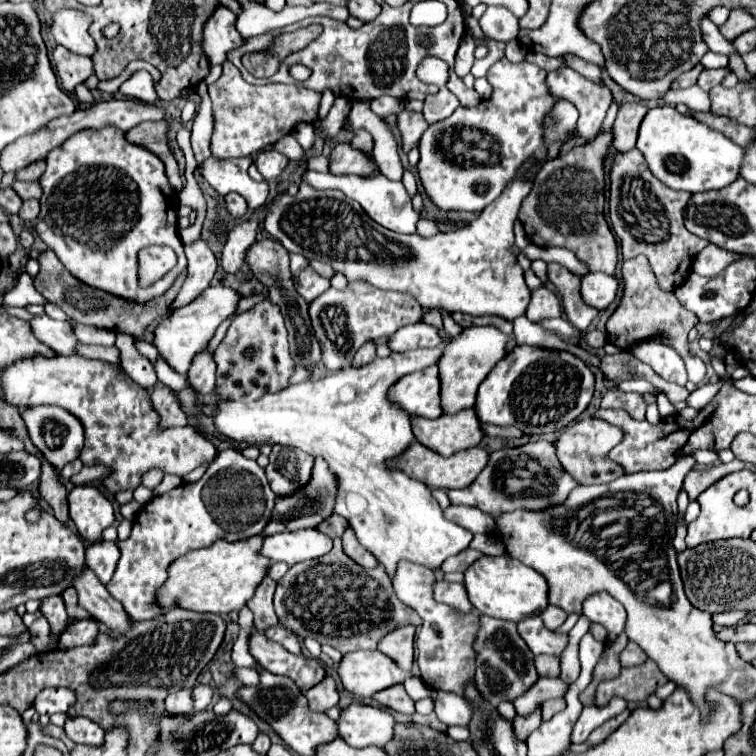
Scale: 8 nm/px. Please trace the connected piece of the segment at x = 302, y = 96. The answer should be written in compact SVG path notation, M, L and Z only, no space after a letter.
M226 61L222 67L222 77L208 87L214 115L212 157L246 157L274 145L298 123L314 123L318 119L320 95L316 95L316 91L296 85L250 85L230 61Z

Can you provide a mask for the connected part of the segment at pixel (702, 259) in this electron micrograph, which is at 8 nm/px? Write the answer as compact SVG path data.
M708 245L704 251L700 251L694 259L694 271L702 277L716 277L728 263L732 263L732 259L736 259L740 255L724 251L716 245Z

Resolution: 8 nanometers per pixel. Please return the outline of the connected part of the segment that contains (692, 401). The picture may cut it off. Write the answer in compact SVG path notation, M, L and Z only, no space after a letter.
M710 383L700 385L694 393L690 393L690 397L688 397L688 405L694 407L694 409L702 409L702 407L704 407L716 393L718 393L718 385L710 385Z

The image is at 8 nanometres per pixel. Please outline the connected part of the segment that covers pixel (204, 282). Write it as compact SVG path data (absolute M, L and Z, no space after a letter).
M202 239L186 247L186 257L188 257L188 277L180 289L180 295L176 295L176 299L172 301L170 309L178 309L188 301L194 301L210 285L216 273L216 257Z

